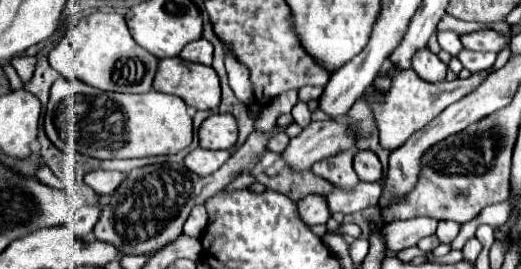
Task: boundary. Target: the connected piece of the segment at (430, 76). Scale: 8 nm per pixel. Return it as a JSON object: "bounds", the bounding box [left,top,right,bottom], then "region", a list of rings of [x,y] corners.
{"bounds":[413,47,447,83],"region":[[[423,47],[417,51],[417,55],[413,55],[413,69],[421,79],[429,83],[441,81],[447,73],[447,65],[429,47]]]}

